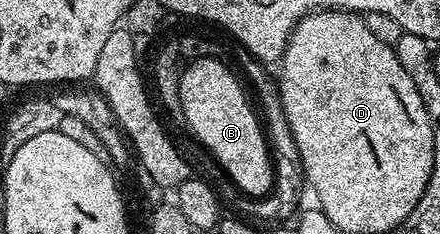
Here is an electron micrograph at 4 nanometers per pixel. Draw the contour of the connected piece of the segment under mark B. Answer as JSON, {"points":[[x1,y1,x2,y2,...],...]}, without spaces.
{"points":[[217,58,190,61,180,71,179,100,183,112,189,114,191,128,197,130,205,149,213,155,237,190,245,196,264,196,274,189,274,163,263,126,258,111,251,105,246,87,241,87,237,83,238,75,233,75,221,62]]}

